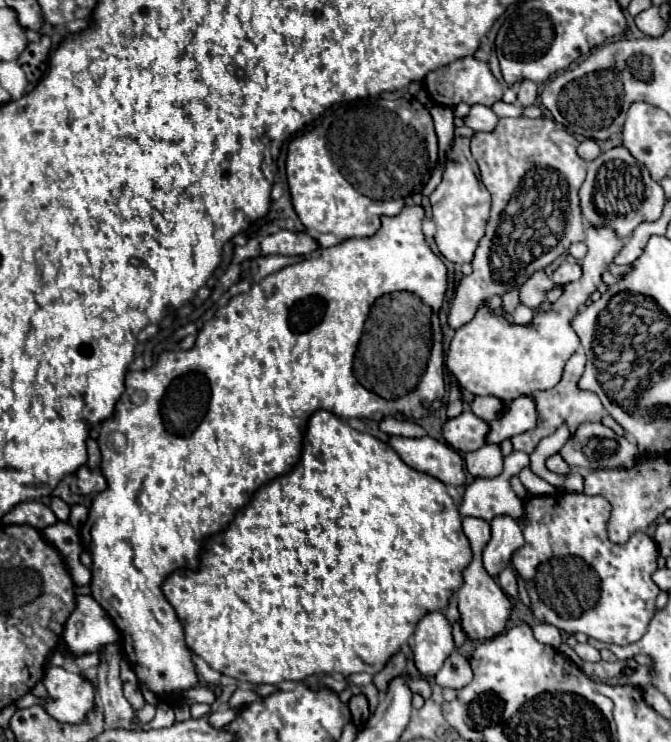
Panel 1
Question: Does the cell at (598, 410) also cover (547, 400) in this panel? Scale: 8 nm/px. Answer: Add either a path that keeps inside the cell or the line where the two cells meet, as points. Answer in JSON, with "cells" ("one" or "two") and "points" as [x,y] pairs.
{"cells":"one","points":[[583,406]]}

